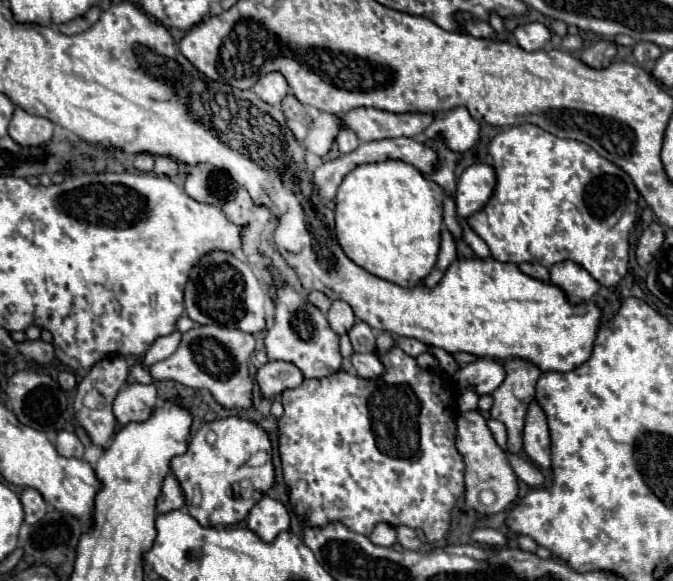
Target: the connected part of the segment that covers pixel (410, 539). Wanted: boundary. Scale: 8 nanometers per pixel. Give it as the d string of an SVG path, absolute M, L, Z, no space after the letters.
M396 526L396 532L398 532L398 542L402 544L402 548L406 550L420 550L424 548L426 544L416 536L416 532L408 526Z

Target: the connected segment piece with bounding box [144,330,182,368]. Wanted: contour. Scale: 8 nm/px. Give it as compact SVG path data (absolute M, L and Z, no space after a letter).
M176 330L176 332L172 332L172 334L164 336L164 338L158 338L158 340L150 346L150 350L146 352L146 356L144 356L144 364L150 368L154 362L158 362L158 360L168 358L170 354L174 354L174 350L178 348L180 336L182 336L182 334Z

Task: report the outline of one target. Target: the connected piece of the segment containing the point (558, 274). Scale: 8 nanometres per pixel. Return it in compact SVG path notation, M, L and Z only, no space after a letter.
M566 260L550 268L550 280L554 286L564 290L570 304L580 304L592 300L600 284L578 264Z

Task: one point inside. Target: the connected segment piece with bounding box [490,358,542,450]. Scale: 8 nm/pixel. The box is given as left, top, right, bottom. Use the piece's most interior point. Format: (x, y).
(511, 401)

